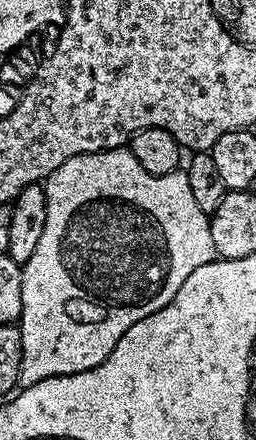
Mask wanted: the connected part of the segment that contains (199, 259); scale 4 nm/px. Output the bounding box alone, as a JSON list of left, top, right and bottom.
[17,147,216,385]

